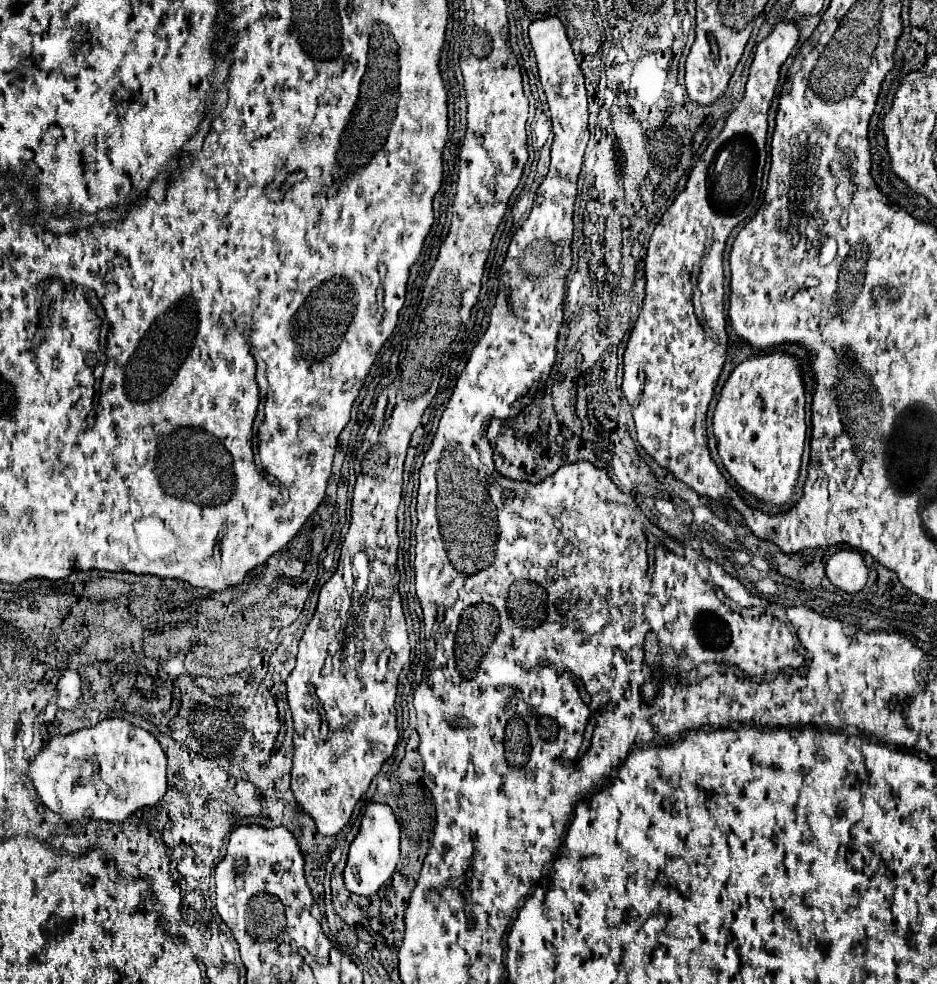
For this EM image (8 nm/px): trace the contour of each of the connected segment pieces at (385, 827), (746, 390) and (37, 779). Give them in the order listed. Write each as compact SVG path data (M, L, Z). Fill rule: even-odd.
M370 803L362 815L362 825L354 837L344 869L346 889L354 895L372 895L394 873L399 859L400 825L388 805Z
M778 351L754 355L744 363L740 363L730 373L714 409L714 437L724 467L728 469L736 485L744 489L748 495L772 505L786 505L792 499L804 455L804 439L806 439L804 403L806 401L800 367L798 361L790 355Z
M104 719L104 723L100 723L98 727L70 733L66 737L52 737L30 761L28 777L34 783L34 789L42 803L58 813L64 821L80 821L88 817L122 823L138 809L154 807L166 795L166 761L166 753L162 751L154 735L124 719Z

